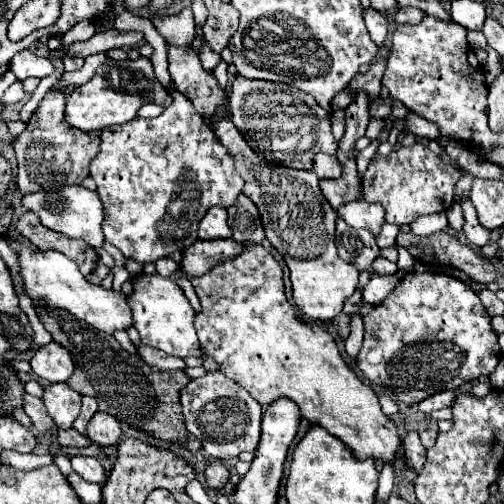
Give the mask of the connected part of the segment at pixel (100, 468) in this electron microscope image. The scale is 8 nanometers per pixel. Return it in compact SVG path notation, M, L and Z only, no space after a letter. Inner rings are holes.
M76 455L72 457L72 467L76 469L76 473L90 481L90 483L98 483L98 485L104 485L104 481L108 479L106 475L106 469L104 469L104 463L102 459L98 457L86 457L86 455Z

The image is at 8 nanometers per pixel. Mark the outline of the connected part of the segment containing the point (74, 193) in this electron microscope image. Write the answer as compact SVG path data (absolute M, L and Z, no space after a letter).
M68 185L58 193L50 193L50 195L40 195L40 193L30 193L22 197L22 203L26 209L36 211L40 215L40 219L44 221L46 227L64 233L66 237L72 239L82 239L88 245L92 245L94 249L100 249L104 239L102 239L102 223L104 223L104 203L100 203L100 195L96 191L90 191L82 185Z

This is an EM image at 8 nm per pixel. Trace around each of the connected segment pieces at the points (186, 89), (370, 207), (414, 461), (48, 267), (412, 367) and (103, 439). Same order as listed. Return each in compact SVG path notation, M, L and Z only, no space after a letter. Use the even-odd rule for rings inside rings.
M168 47L168 69L176 89L186 95L200 115L212 117L218 105L226 103L226 93L218 87L216 77L206 73L190 47Z
M364 199L342 205L338 209L338 217L342 217L354 229L368 229L370 233L374 233L374 237L380 237L382 225L386 223L382 205L366 203Z
M412 431L412 433L408 433L408 435L404 437L404 453L406 453L408 463L410 463L416 471L420 471L422 465L424 465L424 461L426 461L426 449L424 449L424 445L420 443L420 433L418 433L418 431Z
M10 241L10 247L16 249L16 253L20 257L20 273L24 277L26 293L32 299L42 299L46 303L46 307L50 307L50 309L58 309L58 307L66 309L74 317L86 321L88 325L92 325L104 333L126 331L128 327L132 327L132 317L130 317L132 313L128 309L128 297L122 291L104 289L102 285L90 283L80 273L80 269L58 251L30 253L30 249L26 245L12 243L12 241Z
M406 273L400 279L400 283L396 285L396 289L380 305L376 305L370 313L364 315L364 343L362 343L362 349L360 349L358 357L356 357L358 369L364 373L364 377L370 383L380 385L392 399L402 401L402 403L420 403L424 397L430 397L432 393L440 393L440 391L446 391L446 389L456 391L460 385L470 383L470 381L476 381L480 375L490 375L496 369L496 365L500 363L498 335L494 333L490 321L492 321L492 317L482 307L478 295L464 281L460 281L456 277L450 277L450 275L442 275L442 273Z
M98 411L92 417L92 421L88 423L86 435L92 443L98 443L100 447L110 447L110 445L116 445L120 441L122 431L120 431L120 423L116 421L116 417Z

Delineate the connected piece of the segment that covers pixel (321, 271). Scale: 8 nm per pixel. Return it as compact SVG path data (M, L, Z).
M230 119L212 123L212 129L220 143L236 159L236 169L246 181L244 193L258 205L266 239L278 249L278 253L284 255L284 261L290 269L296 307L316 321L332 321L342 313L344 301L356 291L358 269L342 261L336 253L336 213L324 199L316 173L286 169L264 161L248 147Z

